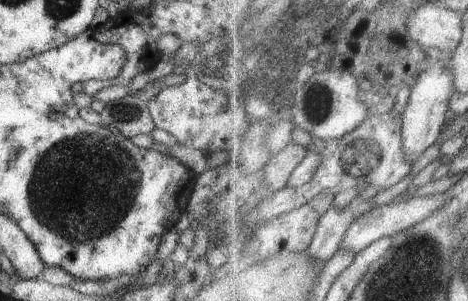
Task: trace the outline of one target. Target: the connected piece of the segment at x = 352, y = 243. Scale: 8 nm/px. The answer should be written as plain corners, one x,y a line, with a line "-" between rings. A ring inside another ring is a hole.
447,190
444,193
430,195
428,197
414,197
414,199
397,204
377,206
370,213
362,215
356,223
348,225
346,235
344,235
346,239
342,241
342,249
357,258
364,249
368,249
376,241
394,236
396,233
401,233
402,231
407,231
410,227
418,225
418,223
423,223
428,217
432,217
434,213
438,213
448,201
450,201
450,193

